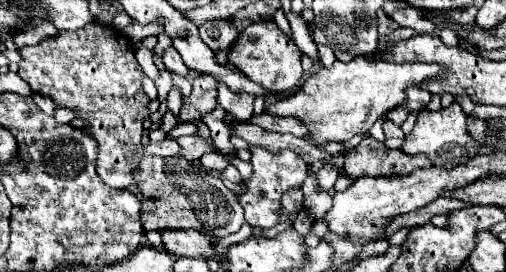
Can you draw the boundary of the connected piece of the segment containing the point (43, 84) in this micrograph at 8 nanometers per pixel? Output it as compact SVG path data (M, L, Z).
M87 24L79 30L59 34L19 50L23 56L19 76L35 94L49 96L55 106L70 108L87 122L83 132L97 140L97 174L111 188L133 186L131 172L139 160L125 160L125 148L141 144L141 122L149 116L147 96L141 88L143 70L135 60L133 46L121 30L103 24Z

